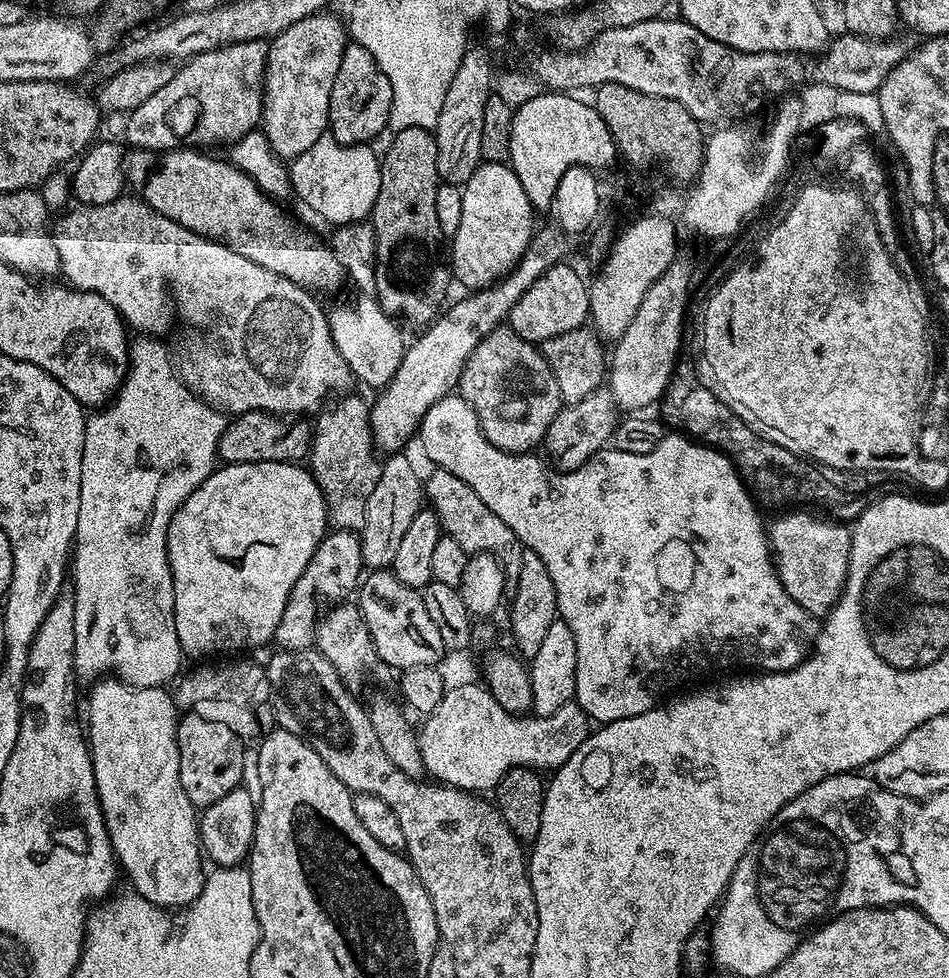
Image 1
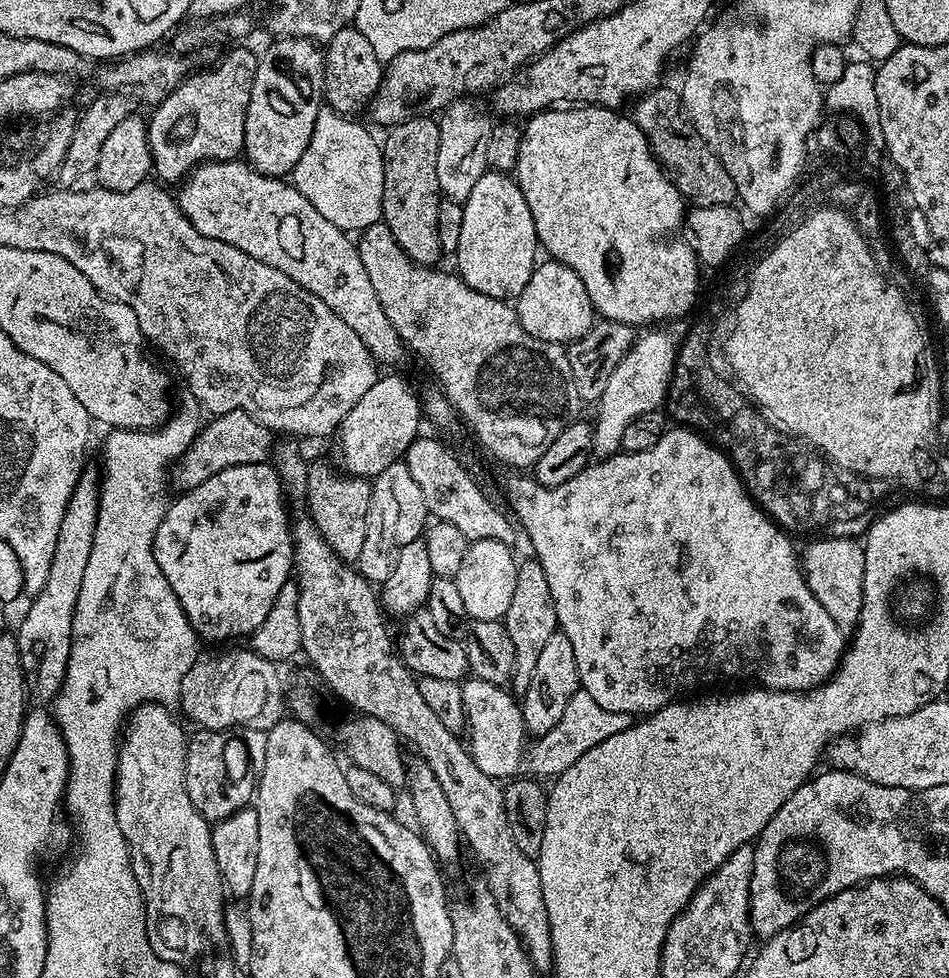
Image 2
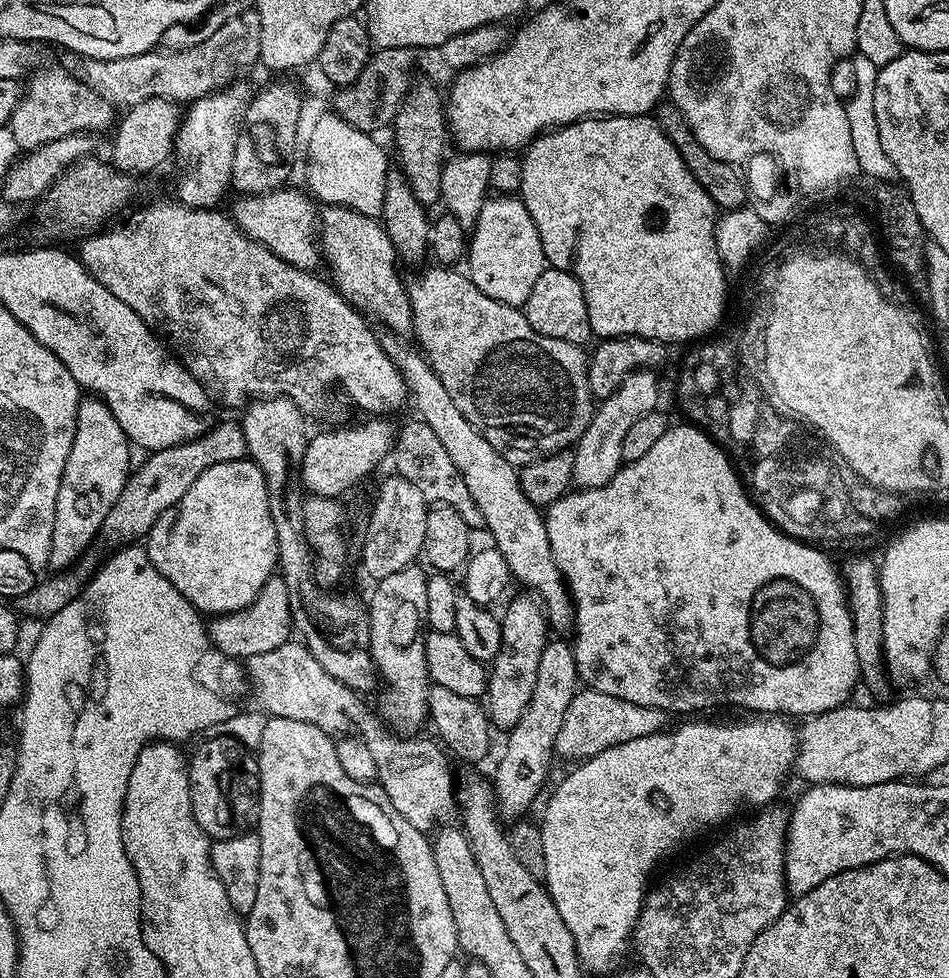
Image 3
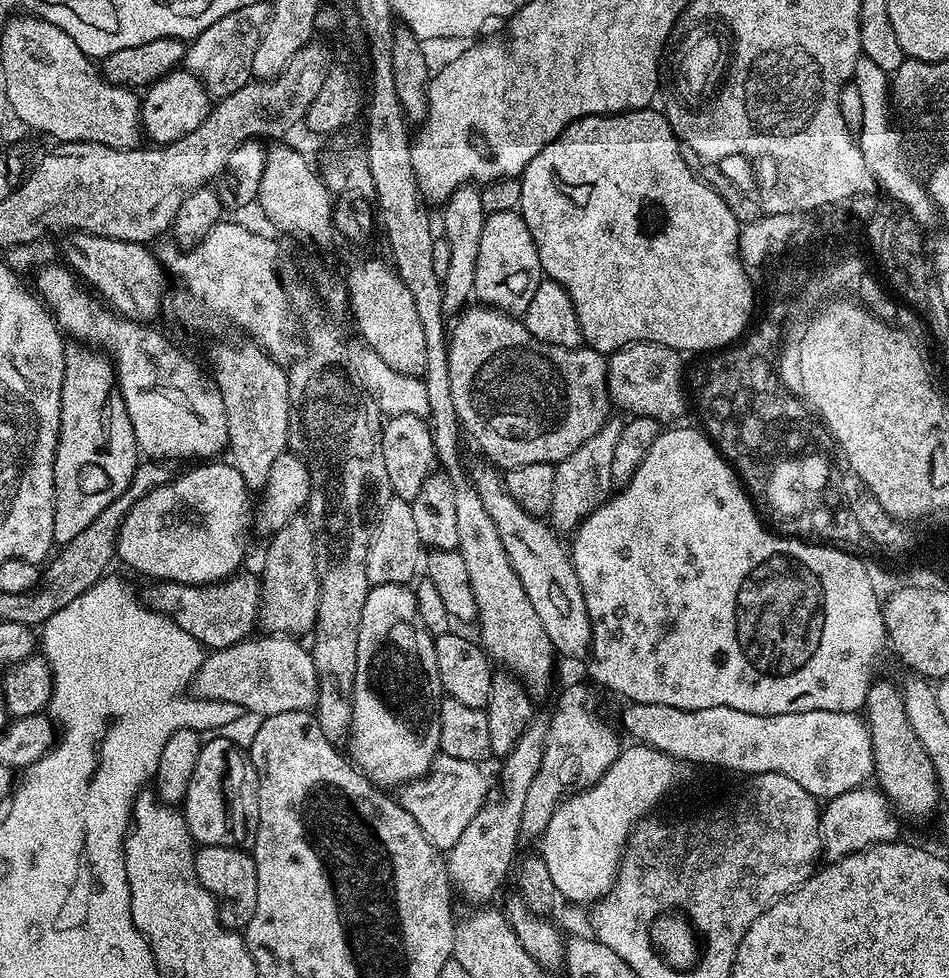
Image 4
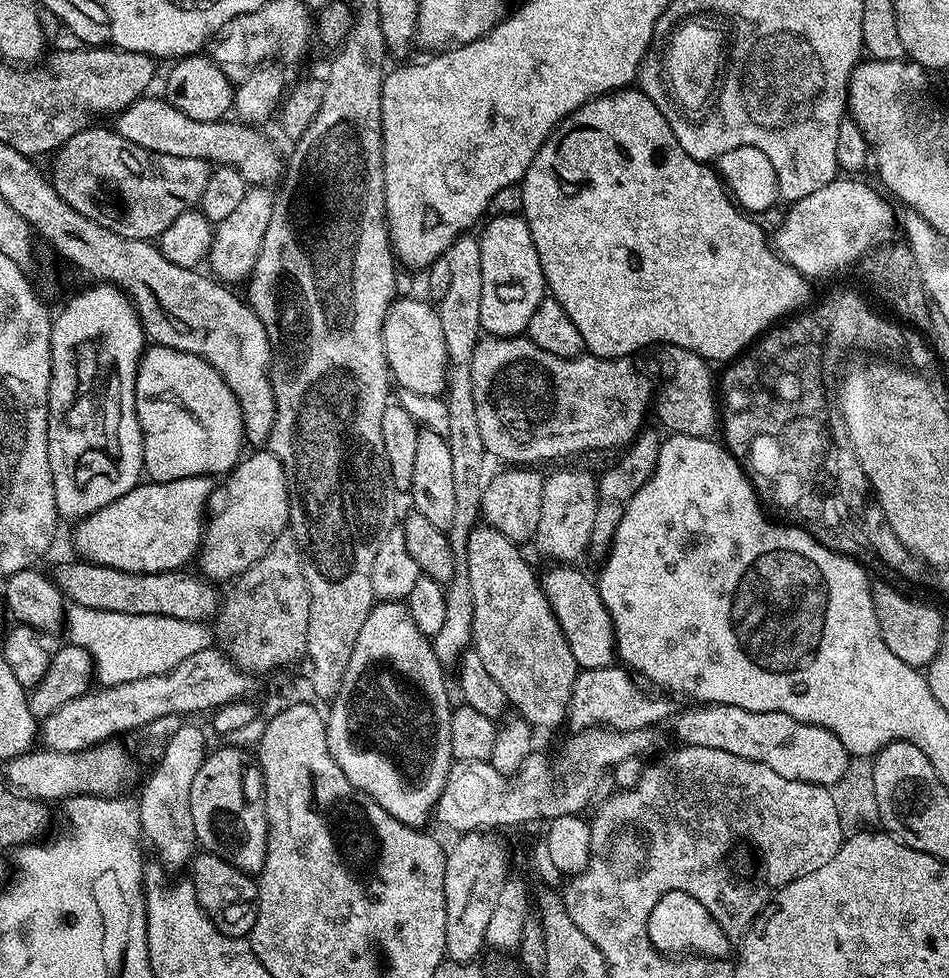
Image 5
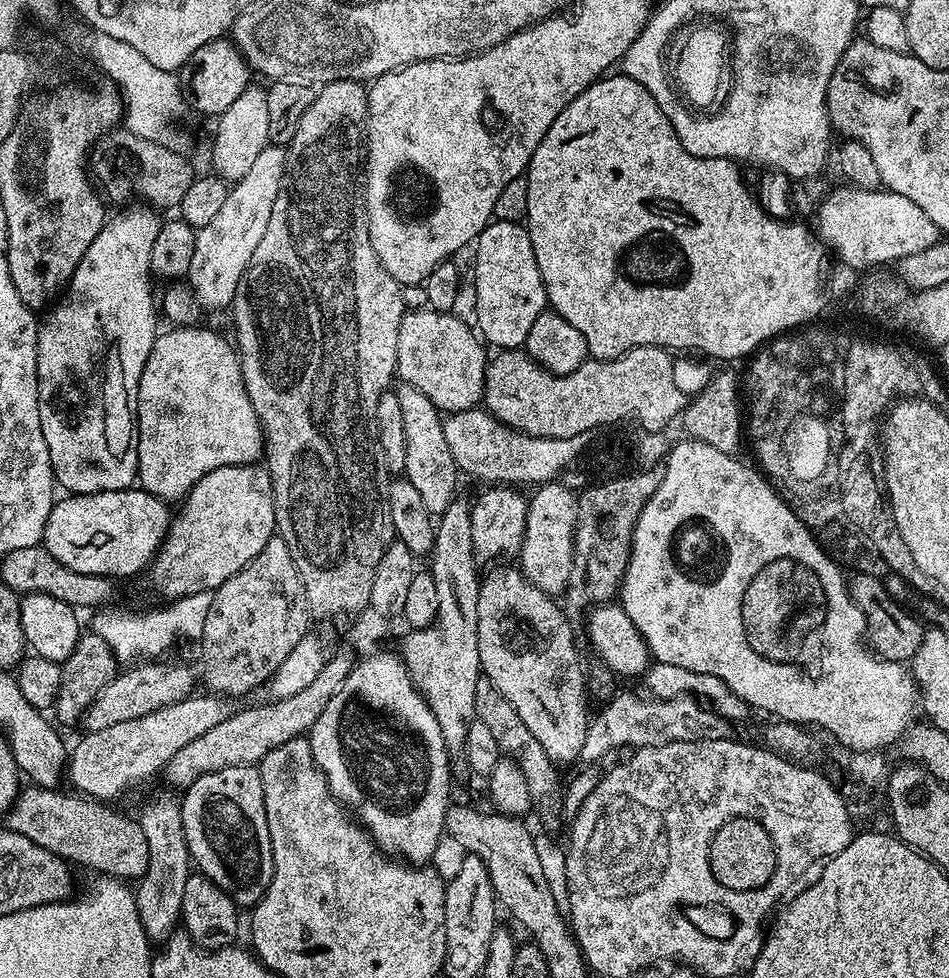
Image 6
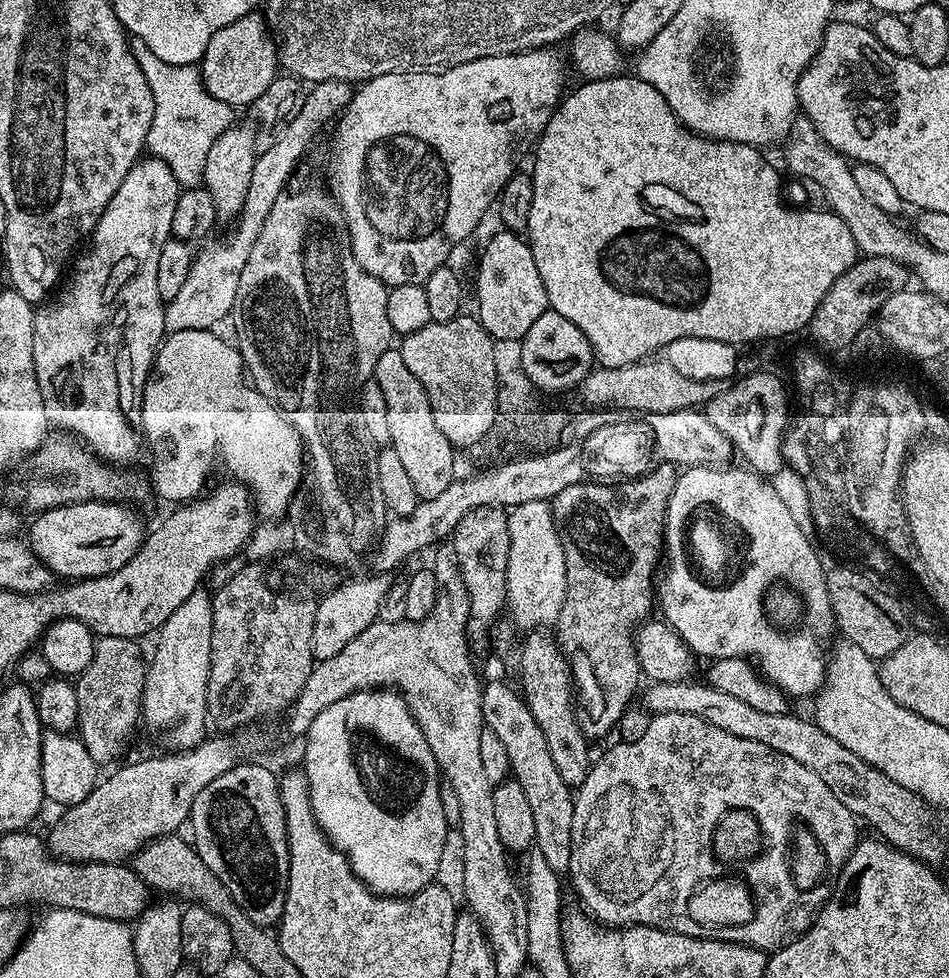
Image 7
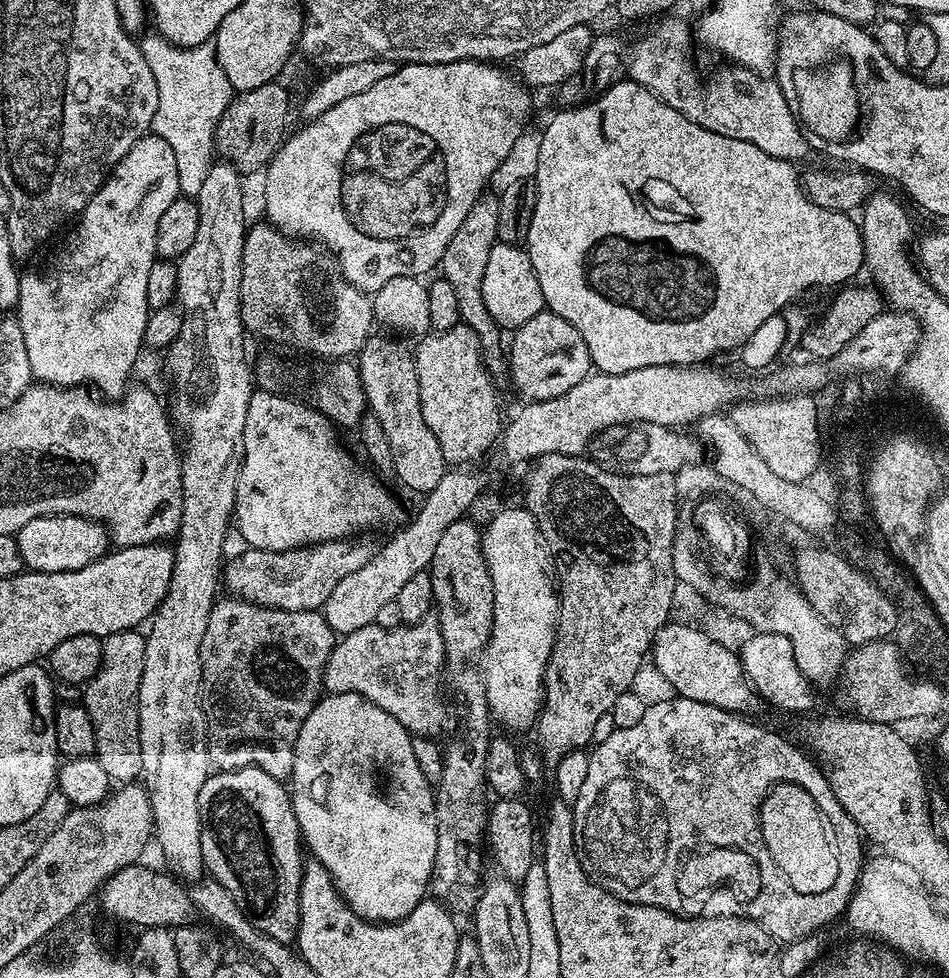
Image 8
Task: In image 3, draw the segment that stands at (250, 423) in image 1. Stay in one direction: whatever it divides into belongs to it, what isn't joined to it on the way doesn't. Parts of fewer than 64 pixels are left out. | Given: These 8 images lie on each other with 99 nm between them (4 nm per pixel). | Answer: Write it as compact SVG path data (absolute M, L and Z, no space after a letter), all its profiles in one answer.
M235 419L224 420L213 423L208 431L202 433L196 440L187 440L174 446L157 448L149 451L148 456L140 465L131 469L128 480L124 484L122 494L110 506L110 514L106 514L102 529L103 539L108 539L112 546L129 545L135 536L147 537L152 523L156 521L161 513L190 490L194 484L194 478L205 470L210 470L210 466L218 466L222 462L231 460L242 460L247 457L248 447L246 438L242 434L239 423Z

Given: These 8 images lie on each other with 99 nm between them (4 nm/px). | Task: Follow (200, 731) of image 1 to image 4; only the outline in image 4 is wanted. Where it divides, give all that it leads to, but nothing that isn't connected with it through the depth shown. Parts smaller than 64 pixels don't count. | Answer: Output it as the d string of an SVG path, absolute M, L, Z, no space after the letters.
M216 734L203 741L201 754L182 801L182 811L188 832L197 845L244 848L254 836L260 781L251 755L224 736L227 735Z

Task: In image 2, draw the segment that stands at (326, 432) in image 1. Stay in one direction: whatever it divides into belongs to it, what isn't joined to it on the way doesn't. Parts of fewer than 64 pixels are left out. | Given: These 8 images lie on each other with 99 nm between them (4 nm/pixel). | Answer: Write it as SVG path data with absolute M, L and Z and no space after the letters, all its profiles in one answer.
M309 463L308 514L337 558L355 565L362 554L362 542L366 542L366 514L370 510L372 486L363 476L341 474L333 468L328 464Z

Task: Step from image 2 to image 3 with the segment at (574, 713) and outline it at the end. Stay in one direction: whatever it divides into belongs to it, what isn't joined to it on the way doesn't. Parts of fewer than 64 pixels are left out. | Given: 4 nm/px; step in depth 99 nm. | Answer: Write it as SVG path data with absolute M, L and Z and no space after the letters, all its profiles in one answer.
M584 686L576 691L566 710L562 730L558 730L555 755L565 756L571 762L583 762L594 754L602 754L602 750L610 750L610 746L622 746L622 742L631 742L633 738L646 738L655 732L665 731L664 720L666 713L661 708L634 706L634 702Z

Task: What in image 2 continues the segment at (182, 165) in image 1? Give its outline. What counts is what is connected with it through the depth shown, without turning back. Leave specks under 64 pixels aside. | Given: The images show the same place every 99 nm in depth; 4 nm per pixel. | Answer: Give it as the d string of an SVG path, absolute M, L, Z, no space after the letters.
M243 159L210 160L197 164L179 185L178 203L182 214L198 230L198 234L206 234L206 238L214 238L218 242L226 242L242 254L250 254L250 258L258 258L266 262L266 266L274 266L274 270L282 270L286 278L294 278L298 286L310 290L314 298L322 298L358 338L366 346L366 350L377 365L400 364L406 357L406 349L400 336L390 326L390 318L386 318L386 310L382 310L382 302L378 302L378 294L374 294L374 286L370 282L370 274L366 274L366 266L362 266L362 258L358 254L353 237L344 232L334 222L322 218L306 198L296 189L296 185L284 178L263 176L255 172L251 164Z

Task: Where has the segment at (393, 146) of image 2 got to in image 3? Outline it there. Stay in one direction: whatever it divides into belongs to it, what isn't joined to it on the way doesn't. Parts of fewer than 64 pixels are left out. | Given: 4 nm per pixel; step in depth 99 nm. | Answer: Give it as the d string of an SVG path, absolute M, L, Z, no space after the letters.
M431 82L413 83L404 95L398 114L392 119L390 133L396 143L394 160L400 163L398 172L403 176L414 198L423 206L430 206L440 200L440 179L446 159L444 140L449 139L446 119L446 100L441 89Z

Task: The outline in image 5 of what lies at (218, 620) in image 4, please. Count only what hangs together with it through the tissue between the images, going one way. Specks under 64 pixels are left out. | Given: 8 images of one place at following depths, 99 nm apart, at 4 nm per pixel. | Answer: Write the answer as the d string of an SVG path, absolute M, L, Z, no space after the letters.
M76 562L80 564L60 564L54 573L56 584L65 601L86 606L90 610L110 610L114 614L138 614L139 616L165 616L179 620L199 620L208 622L215 617L221 603L221 593L216 593L217 585L204 579L199 574L191 576L188 570L174 572L127 572L110 566L93 564L91 562Z

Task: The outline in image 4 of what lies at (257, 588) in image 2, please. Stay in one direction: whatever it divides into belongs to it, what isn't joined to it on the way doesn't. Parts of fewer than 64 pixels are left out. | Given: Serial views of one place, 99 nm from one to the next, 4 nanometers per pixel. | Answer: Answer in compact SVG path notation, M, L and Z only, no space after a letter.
M200 462L189 472L184 472L180 477L169 479L168 483L158 486L154 490L150 490L138 502L134 502L134 506L126 514L126 518L120 527L120 533L116 539L116 555L122 561L125 560L130 567L136 572L141 572L144 576L152 576L153 581L169 580L170 582L182 582L183 584L218 584L221 580L227 580L228 577L236 575L241 571L244 560L244 551L248 548L248 528L254 524L254 500L251 500L250 489L246 486L246 482L242 478L242 474L238 474L238 470L230 462L224 464L216 464L220 462Z

